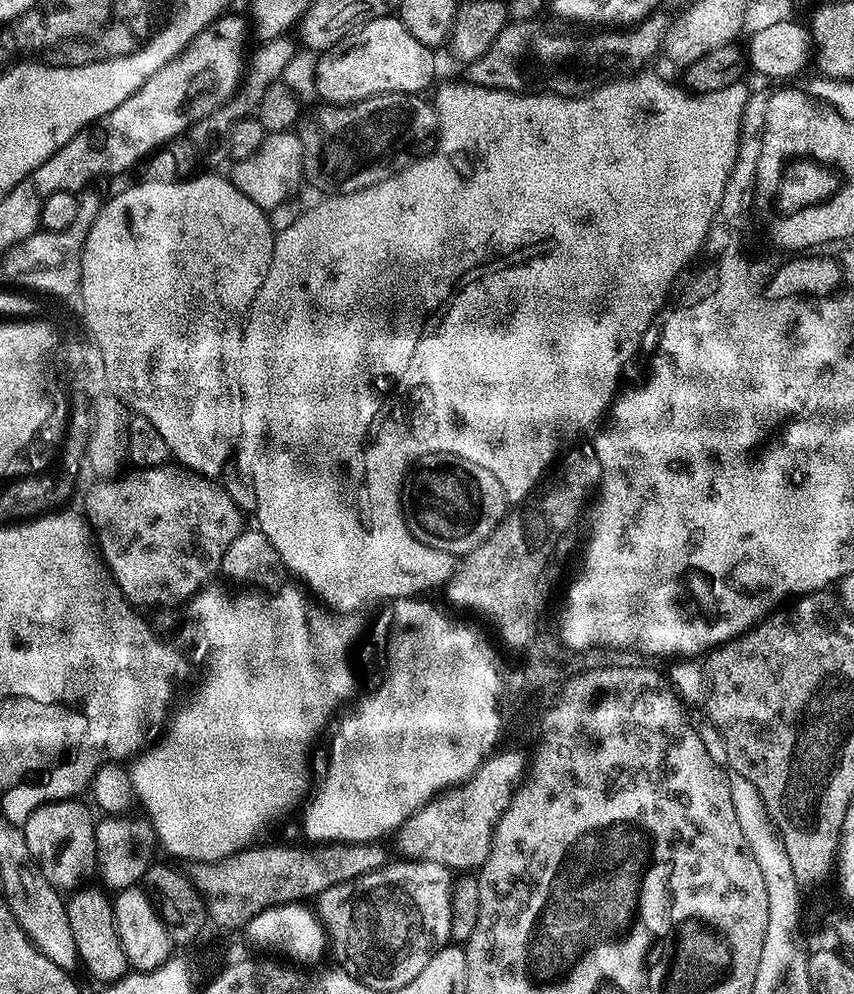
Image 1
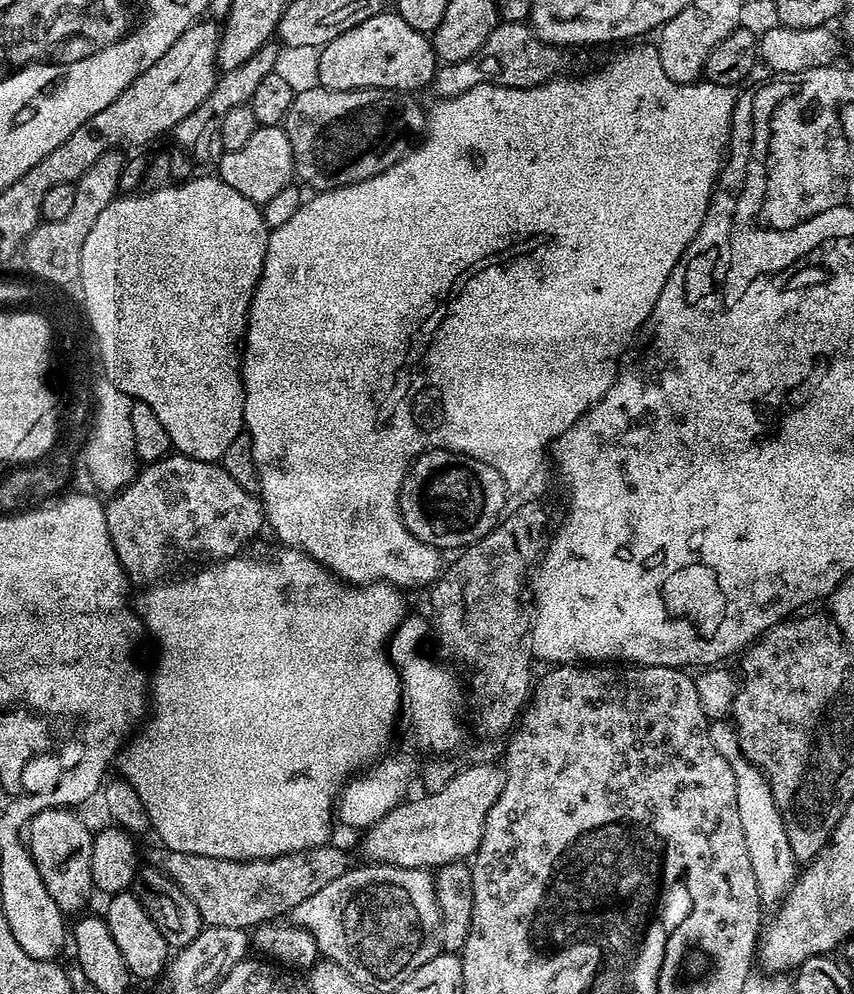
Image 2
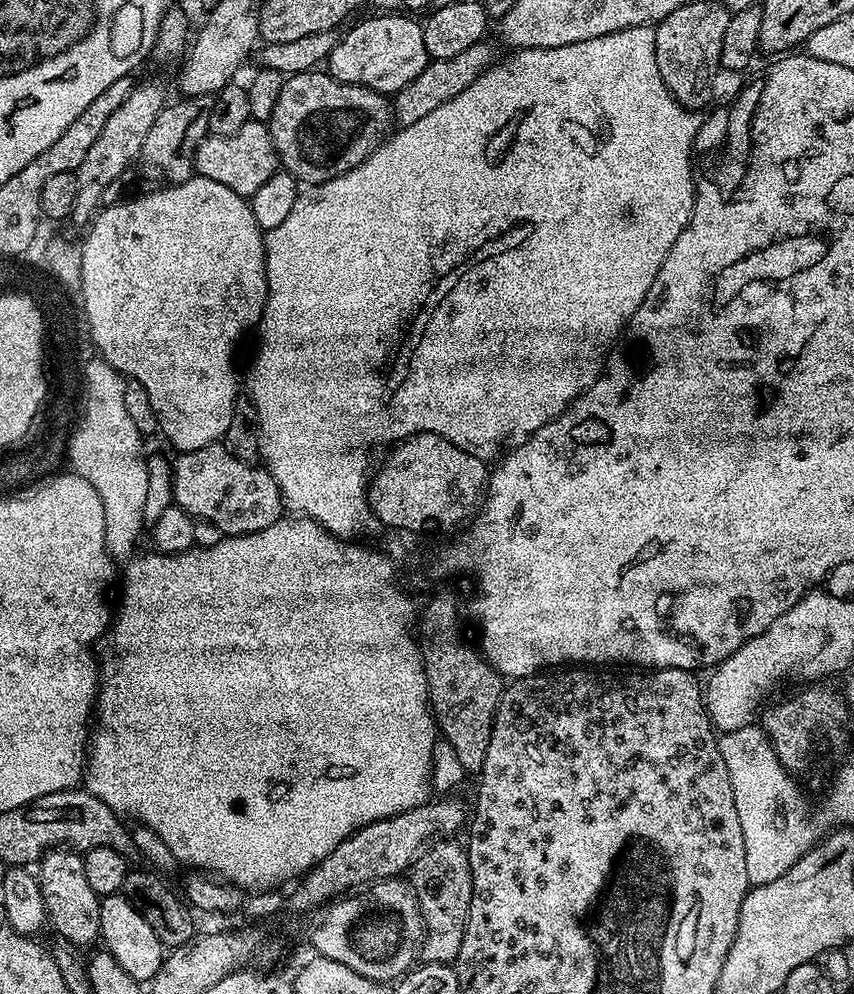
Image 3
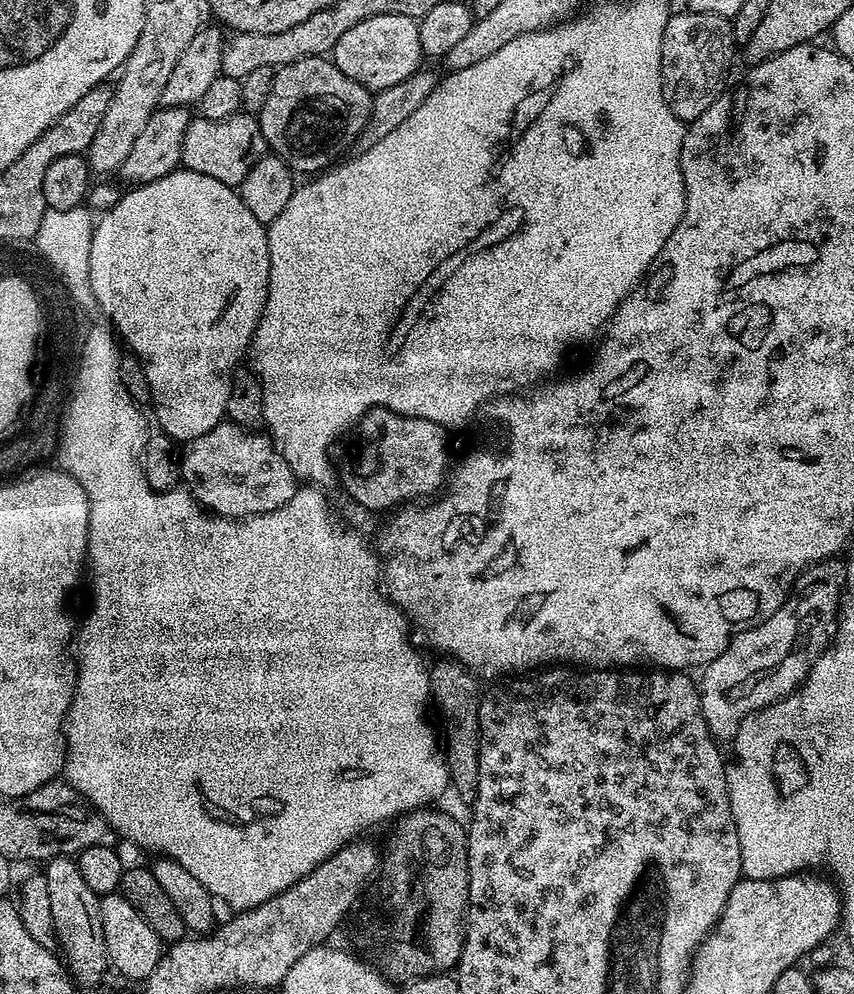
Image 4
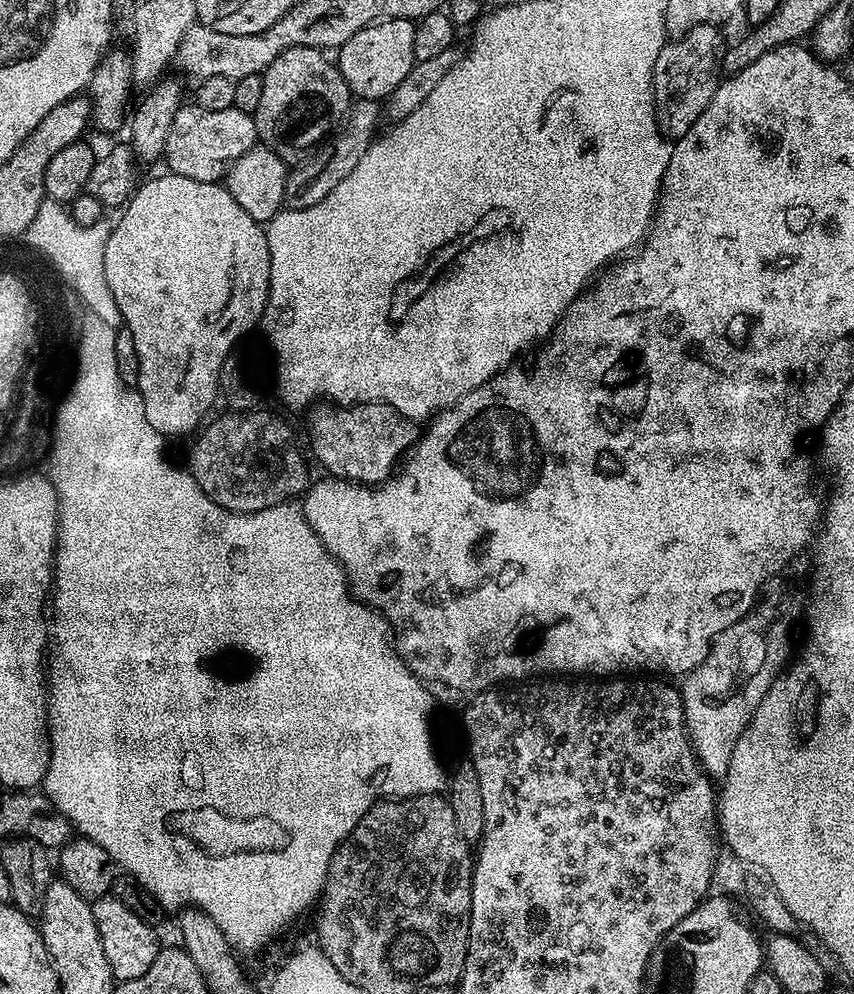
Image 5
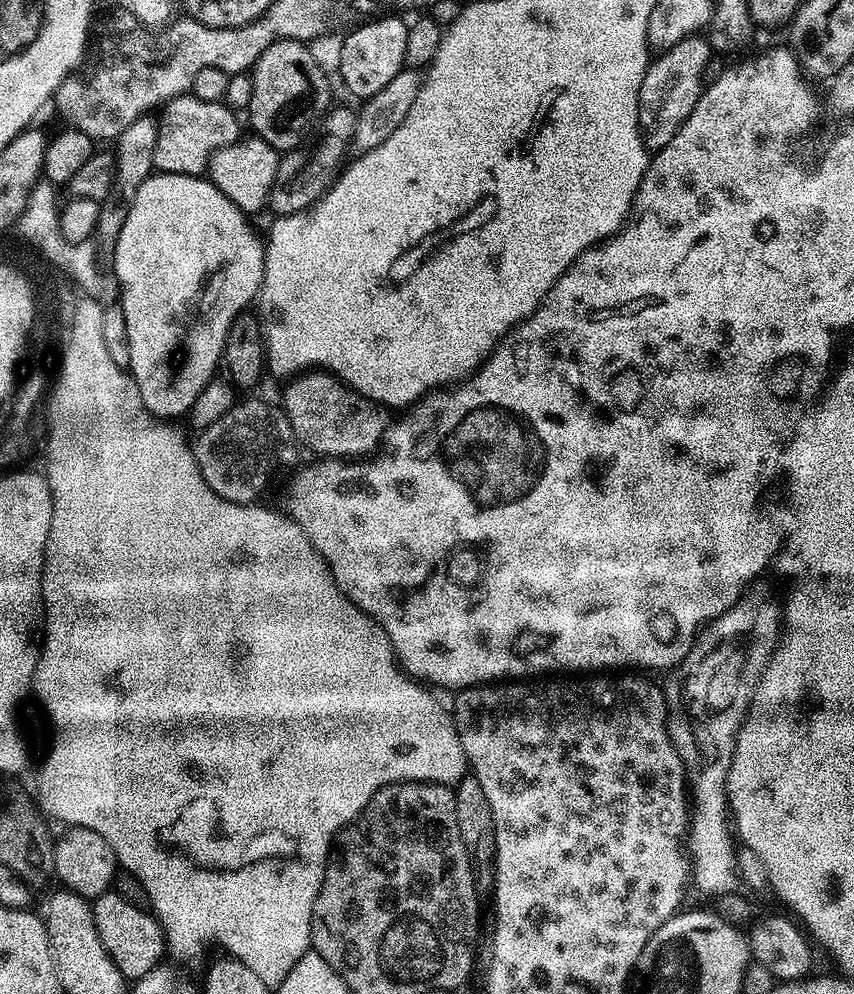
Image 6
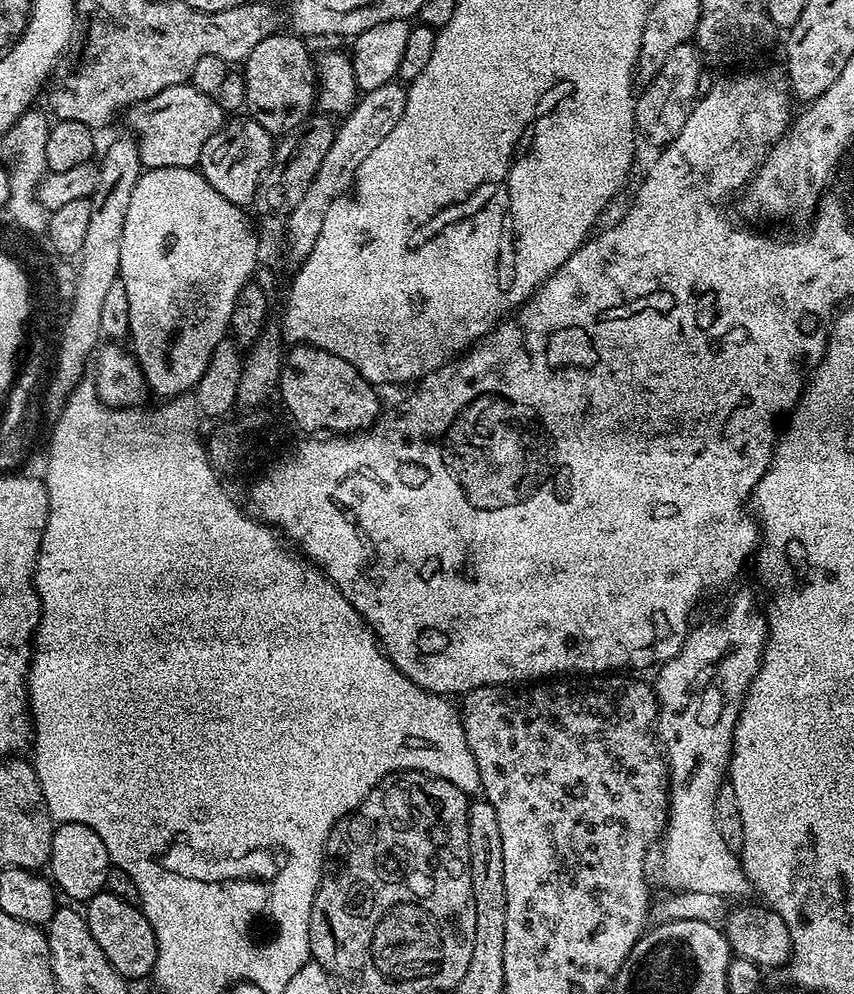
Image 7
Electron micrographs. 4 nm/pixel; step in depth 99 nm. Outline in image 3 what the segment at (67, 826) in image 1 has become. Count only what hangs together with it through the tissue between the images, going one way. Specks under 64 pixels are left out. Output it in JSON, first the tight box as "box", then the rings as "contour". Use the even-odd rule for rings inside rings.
{"box":[38,846,100,945],"contour":[[[63,846],[47,852],[44,859],[39,861],[38,879],[47,923],[69,945],[92,944],[100,940],[100,901],[94,890],[90,890],[90,882],[86,882],[84,857],[75,850]]]}

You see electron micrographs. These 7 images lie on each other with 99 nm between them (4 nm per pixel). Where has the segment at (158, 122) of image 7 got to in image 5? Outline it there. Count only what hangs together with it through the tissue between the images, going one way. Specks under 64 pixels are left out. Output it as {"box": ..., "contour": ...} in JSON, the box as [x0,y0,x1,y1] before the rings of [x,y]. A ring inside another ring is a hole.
{"box":[163,102,257,184],"contour":[[[194,102],[185,103],[174,114],[174,126],[170,126],[170,134],[166,138],[163,159],[168,160],[167,171],[173,176],[198,182],[210,182],[211,184],[223,181],[228,174],[228,167],[246,150],[257,147],[256,121],[251,115],[237,108],[226,110],[202,110]]]}

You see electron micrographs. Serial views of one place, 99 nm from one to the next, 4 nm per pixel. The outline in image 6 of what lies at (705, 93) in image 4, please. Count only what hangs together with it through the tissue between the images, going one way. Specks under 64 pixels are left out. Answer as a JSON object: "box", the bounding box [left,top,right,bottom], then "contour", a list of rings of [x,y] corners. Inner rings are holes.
{"box":[640,35,714,150],"contour":[[[703,35],[687,36],[682,42],[663,49],[660,56],[649,63],[640,87],[640,135],[644,137],[644,145],[649,150],[658,150],[678,134],[678,130],[690,118],[690,110],[698,102],[700,93],[706,84],[703,70],[714,59],[712,48],[703,40]]]}

